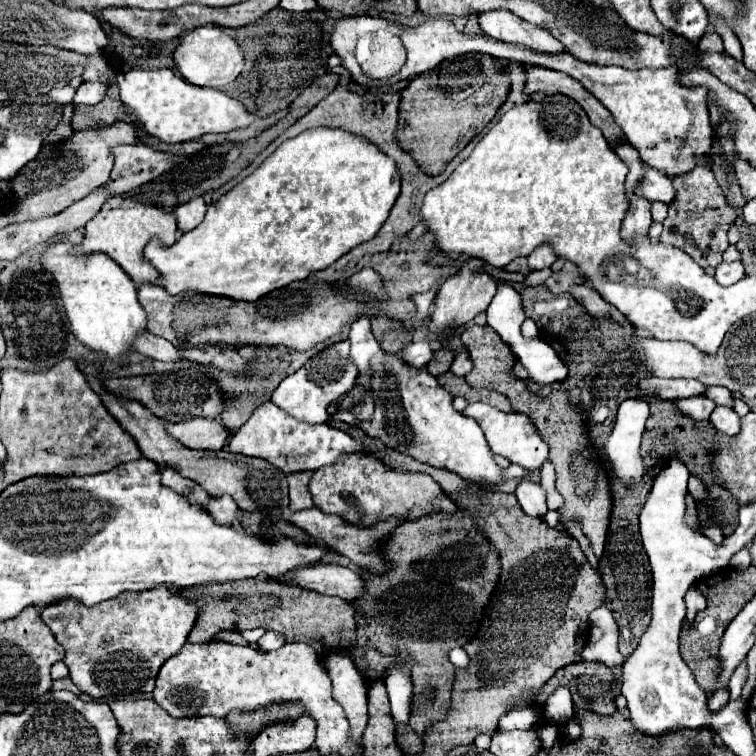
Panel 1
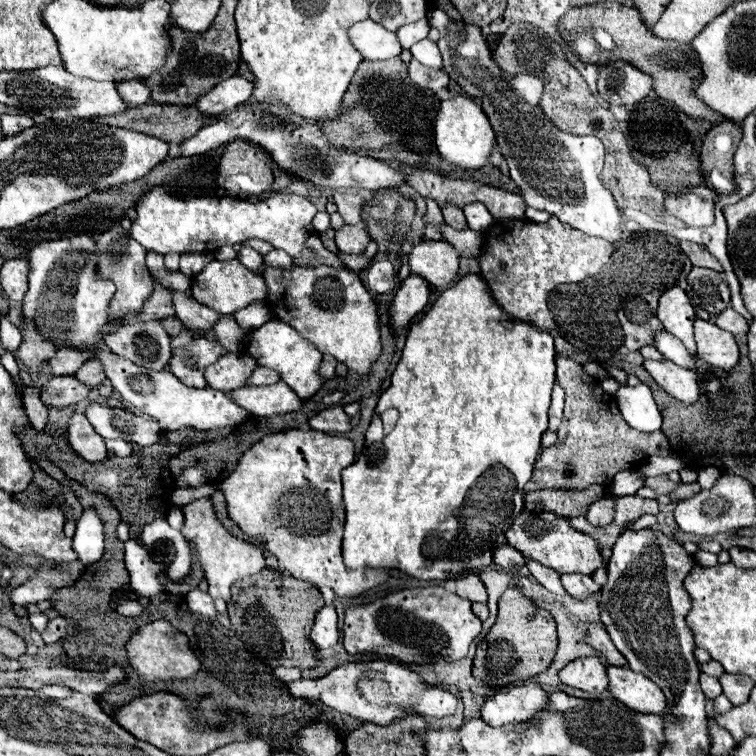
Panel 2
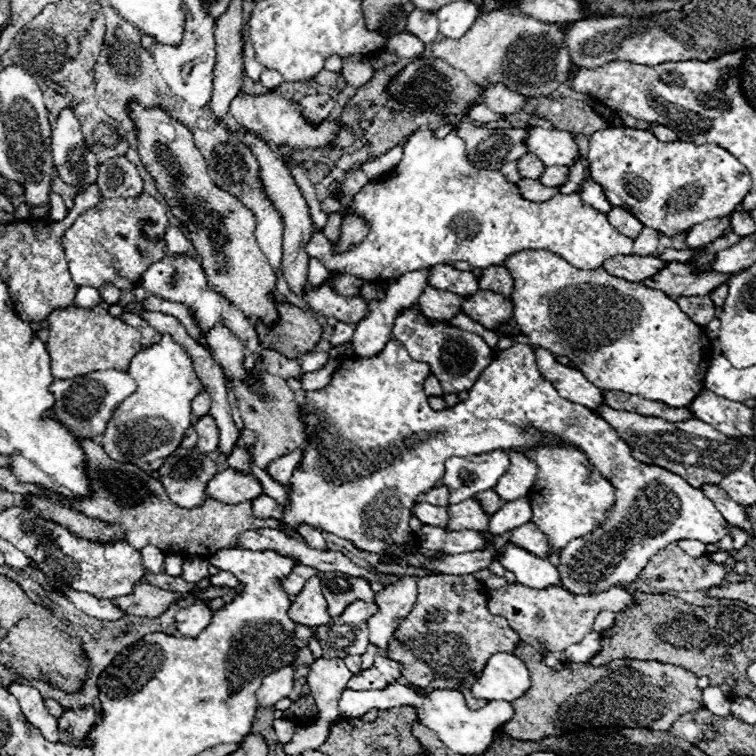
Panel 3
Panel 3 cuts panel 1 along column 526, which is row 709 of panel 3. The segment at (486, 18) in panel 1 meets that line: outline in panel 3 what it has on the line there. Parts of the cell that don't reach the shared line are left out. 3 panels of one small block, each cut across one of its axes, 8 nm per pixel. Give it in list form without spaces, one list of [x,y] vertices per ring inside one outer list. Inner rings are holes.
[[[10,684],[8,692],[12,692],[12,696],[16,696],[16,700],[20,702],[20,708],[26,716],[26,720],[40,728],[40,732],[44,736],[48,736],[48,740],[52,742],[60,742],[60,732],[58,732],[58,718],[54,718],[48,708],[44,706],[44,698],[42,694],[30,686],[30,684]]]

